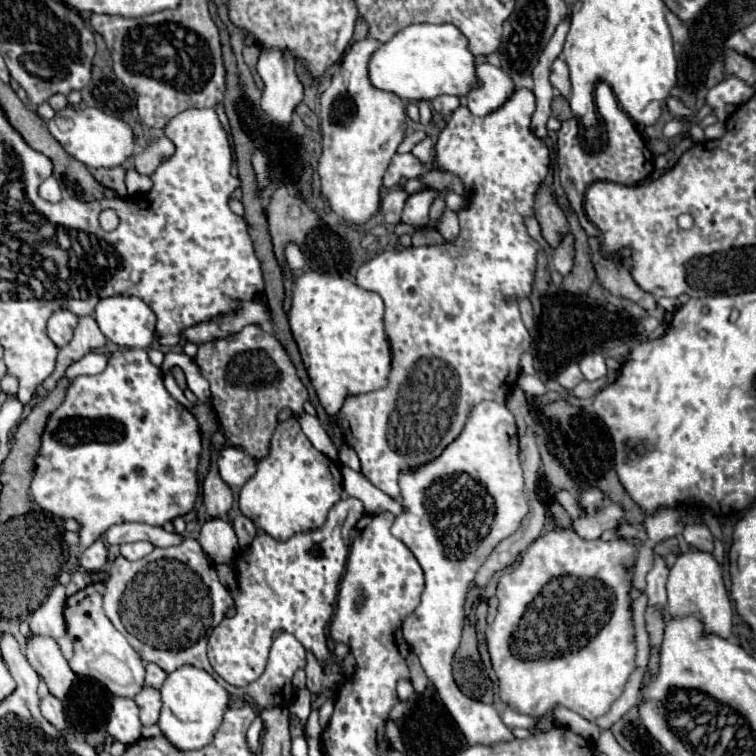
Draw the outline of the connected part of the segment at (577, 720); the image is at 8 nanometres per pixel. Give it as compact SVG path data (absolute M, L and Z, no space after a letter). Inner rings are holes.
M557 707L555 709L555 719L563 725L563 727L567 727L567 729L571 729L573 733L577 733L577 735L581 735L583 739L587 739L587 741L597 741L597 737L599 737L599 727L593 723L593 721L587 721L585 717L581 717L579 713L573 713L573 711L569 711L569 709L563 709L563 707Z

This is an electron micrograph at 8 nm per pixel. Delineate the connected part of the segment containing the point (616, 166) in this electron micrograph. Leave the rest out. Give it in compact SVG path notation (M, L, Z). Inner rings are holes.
M599 83L595 89L595 99L597 99L597 113L605 123L605 145L601 149L589 149L581 135L579 135L579 123L577 119L569 119L561 123L561 129L557 131L557 163L559 163L559 177L561 177L561 187L567 193L567 199L573 207L573 211L579 217L581 227L589 237L599 237L599 229L585 217L583 209L583 197L585 191L591 183L595 181L615 181L615 183L625 183L625 185L635 185L653 171L653 155L645 147L641 135L637 133L633 121L623 113L623 109L617 105L617 99L607 83Z

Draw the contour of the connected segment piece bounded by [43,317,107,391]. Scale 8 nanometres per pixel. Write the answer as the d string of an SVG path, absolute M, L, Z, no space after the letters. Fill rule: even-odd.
M79 317L79 323L75 327L75 335L73 339L59 349L59 355L57 355L57 365L55 365L55 371L43 381L43 387L47 391L53 391L57 381L63 377L65 369L81 359L83 355L89 353L89 349L95 349L95 347L103 347L105 345L105 335L101 333L97 321L93 317Z

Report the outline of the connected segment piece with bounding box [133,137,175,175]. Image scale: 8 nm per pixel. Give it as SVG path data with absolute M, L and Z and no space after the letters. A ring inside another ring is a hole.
M157 137L141 153L133 157L133 165L141 175L151 175L163 159L173 155L173 151L175 151L175 145L171 139Z

